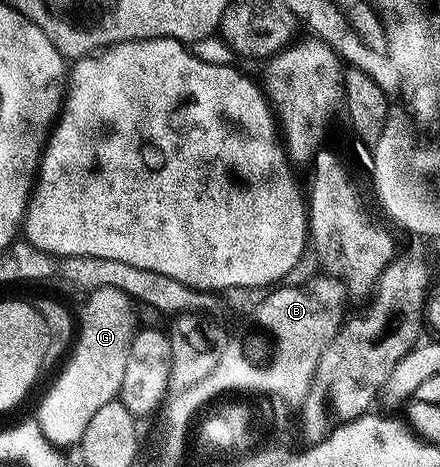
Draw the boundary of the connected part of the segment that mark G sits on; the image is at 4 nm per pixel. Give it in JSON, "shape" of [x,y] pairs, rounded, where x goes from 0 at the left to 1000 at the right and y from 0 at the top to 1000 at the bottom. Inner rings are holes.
{"shape":[[[223,617],[207,623],[198,638],[191,666],[177,672],[177,722],[168,747],[134,786],[136,803],[102,839],[77,889],[77,901],[91,912],[109,949],[130,959],[180,951],[186,925],[195,925],[195,908],[205,908],[223,874],[266,859],[295,737],[314,704],[305,649],[298,638],[268,625],[268,617]]]}

